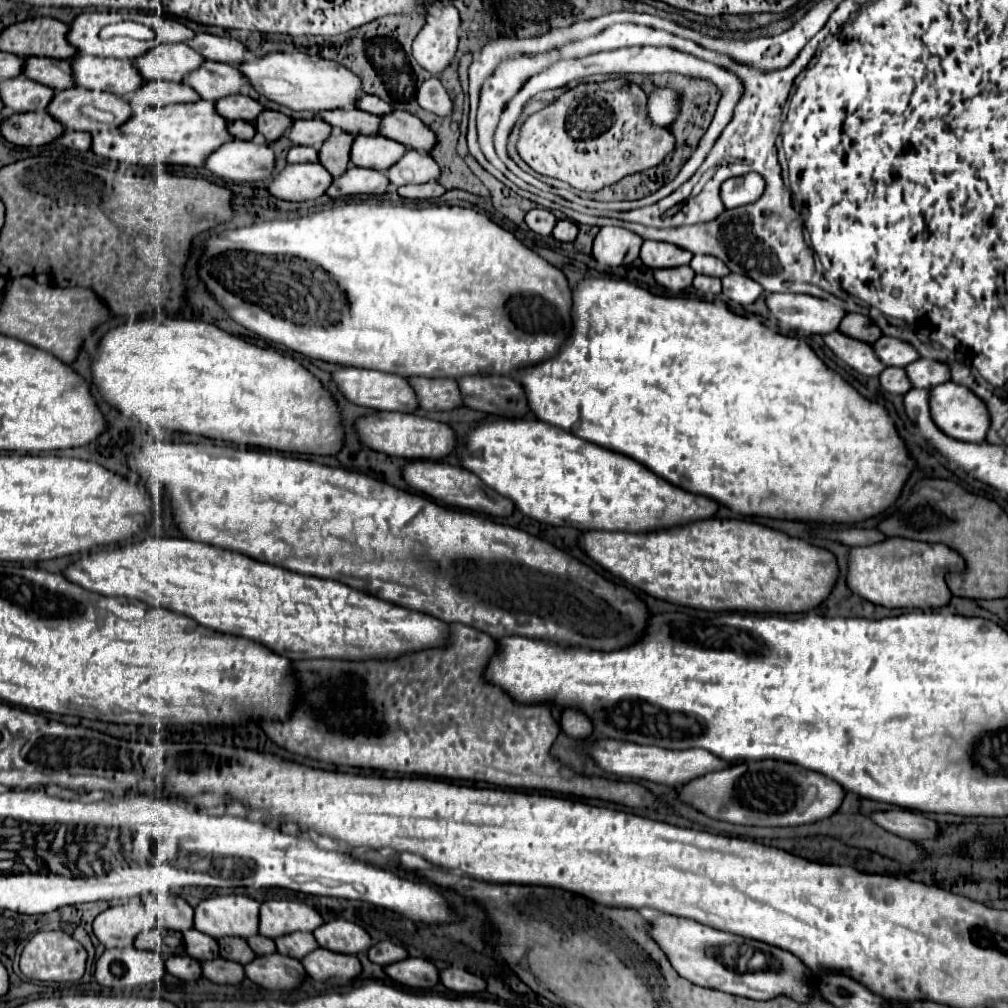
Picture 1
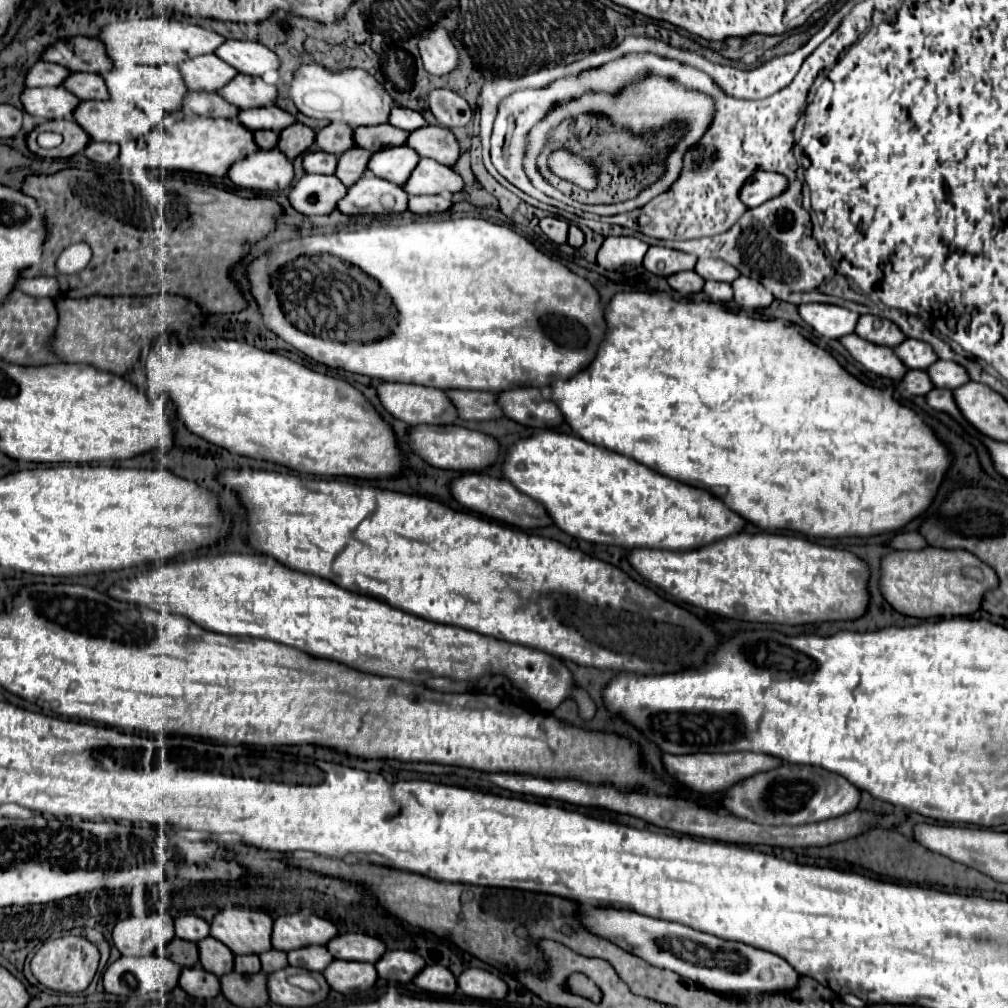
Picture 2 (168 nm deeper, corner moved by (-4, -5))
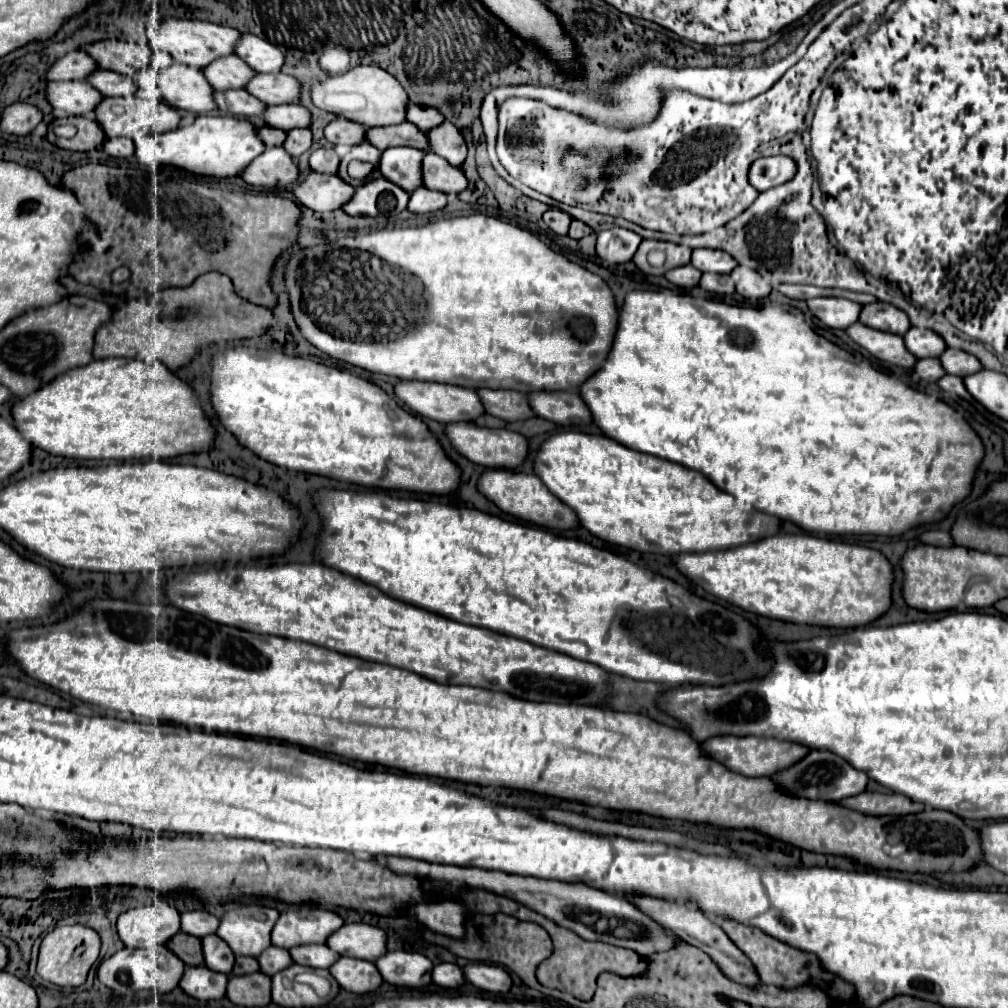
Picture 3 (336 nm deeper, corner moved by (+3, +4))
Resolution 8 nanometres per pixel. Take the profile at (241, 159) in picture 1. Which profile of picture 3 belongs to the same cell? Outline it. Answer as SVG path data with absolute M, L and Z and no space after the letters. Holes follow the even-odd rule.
M282 146L266 148L264 154L254 158L248 168L240 174L244 182L252 186L264 188L278 188L296 182L298 178L298 164Z

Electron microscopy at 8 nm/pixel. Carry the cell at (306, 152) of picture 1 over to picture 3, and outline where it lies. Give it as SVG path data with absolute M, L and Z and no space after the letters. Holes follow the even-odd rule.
M316 150L310 156L310 166L316 172L324 172L324 174L336 174L338 166L340 166L340 158L334 150Z

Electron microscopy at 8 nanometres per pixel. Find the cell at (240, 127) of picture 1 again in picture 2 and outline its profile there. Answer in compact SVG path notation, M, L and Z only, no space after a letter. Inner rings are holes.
M255 131L253 133L253 139L255 139L255 143L257 143L257 147L261 147L261 149L271 149L271 147L275 147L277 145L277 133L275 131Z

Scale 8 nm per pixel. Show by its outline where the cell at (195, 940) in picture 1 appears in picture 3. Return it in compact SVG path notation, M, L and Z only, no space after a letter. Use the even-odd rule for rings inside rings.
M216 934L204 936L202 948L204 948L204 960L208 968L212 968L214 972L224 972L224 974L232 972L234 952L228 948L224 940L220 940Z

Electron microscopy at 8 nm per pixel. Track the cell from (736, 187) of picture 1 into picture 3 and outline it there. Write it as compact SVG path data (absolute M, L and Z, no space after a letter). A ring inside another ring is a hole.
M778 154L778 156L770 156L770 158L758 158L752 166L750 166L750 182L756 190L764 192L770 190L774 186L780 186L788 180L792 180L792 176L796 174L796 162L790 160L790 156Z

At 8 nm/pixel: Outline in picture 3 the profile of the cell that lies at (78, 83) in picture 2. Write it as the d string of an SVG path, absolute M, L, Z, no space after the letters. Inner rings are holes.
M96 70L94 74L90 74L88 82L104 96L126 96L136 92L136 84L130 78L110 70Z

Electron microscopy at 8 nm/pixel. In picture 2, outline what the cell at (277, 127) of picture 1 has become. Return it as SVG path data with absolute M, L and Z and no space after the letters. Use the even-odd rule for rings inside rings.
M293 123L289 127L285 127L281 133L279 133L279 143L277 147L289 157L289 159L295 159L299 153L303 153L315 139L315 131L309 129L307 125L303 123Z

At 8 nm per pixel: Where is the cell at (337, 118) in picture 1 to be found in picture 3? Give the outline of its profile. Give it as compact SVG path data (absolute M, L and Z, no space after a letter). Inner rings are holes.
M412 122L384 126L384 128L368 128L366 140L378 150L394 146L410 146L424 152L428 150L428 136L424 136L424 132L420 132Z

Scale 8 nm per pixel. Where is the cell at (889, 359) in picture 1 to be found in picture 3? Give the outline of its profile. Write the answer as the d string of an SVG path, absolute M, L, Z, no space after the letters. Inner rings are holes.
M910 328L904 334L904 342L906 342L906 348L916 358L934 358L934 356L940 356L940 352L944 352L948 348L946 342L928 328L922 328L922 330Z

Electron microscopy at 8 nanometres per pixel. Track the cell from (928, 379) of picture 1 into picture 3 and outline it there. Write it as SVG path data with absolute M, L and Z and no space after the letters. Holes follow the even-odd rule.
M948 348L942 356L940 362L946 370L946 374L954 374L954 376L968 376L974 372L980 372L984 366L980 364L980 360L976 360L976 356L964 352L964 350L956 350L956 348Z

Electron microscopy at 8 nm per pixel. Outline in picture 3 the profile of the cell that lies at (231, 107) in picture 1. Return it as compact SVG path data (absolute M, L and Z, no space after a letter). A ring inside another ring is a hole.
M282 104L270 106L264 112L264 122L272 128L292 130L292 128L308 128L310 126L310 112L300 104Z

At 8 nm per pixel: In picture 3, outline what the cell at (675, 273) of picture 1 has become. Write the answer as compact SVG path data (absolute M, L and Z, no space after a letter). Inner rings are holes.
M686 264L682 268L674 268L670 272L666 272L666 278L674 284L674 286L680 286L680 288L694 288L698 286L700 282L700 272L692 266L692 264Z

